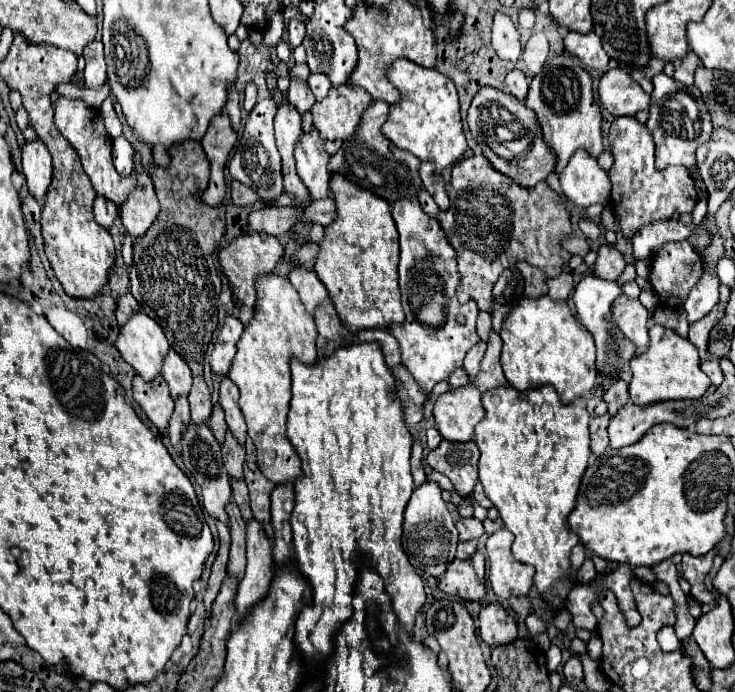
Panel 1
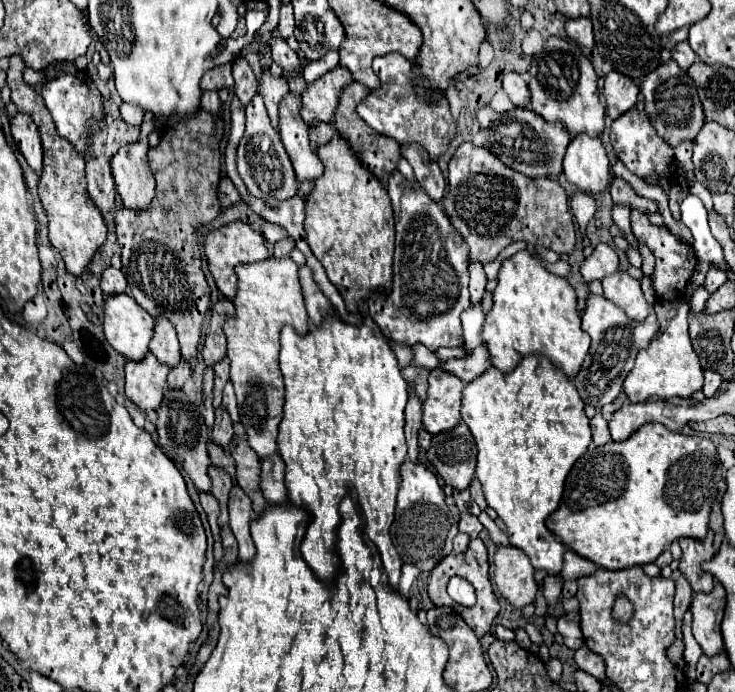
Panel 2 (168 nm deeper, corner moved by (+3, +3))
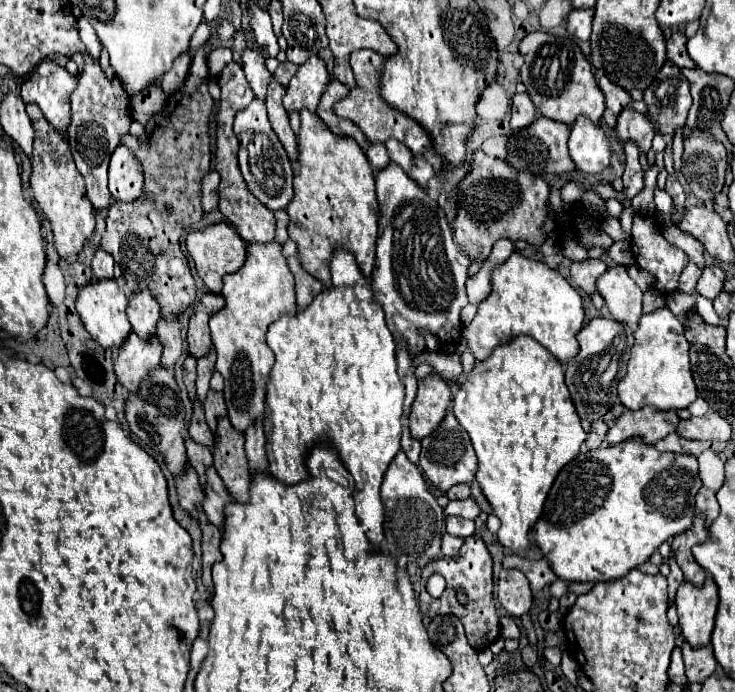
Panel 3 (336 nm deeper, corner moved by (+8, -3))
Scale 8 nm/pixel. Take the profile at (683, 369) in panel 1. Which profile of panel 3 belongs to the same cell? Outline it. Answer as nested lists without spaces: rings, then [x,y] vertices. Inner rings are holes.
[[[655,309],[641,317],[635,343],[631,347],[631,359],[627,363],[627,375],[619,383],[619,399],[627,409],[641,409],[653,405],[657,409],[687,409],[697,399],[697,389],[689,367],[689,343],[681,321],[667,309]]]

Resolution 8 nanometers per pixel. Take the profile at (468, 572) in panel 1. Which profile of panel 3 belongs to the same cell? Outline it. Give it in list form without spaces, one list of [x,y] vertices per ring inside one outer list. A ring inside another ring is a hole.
[[[471,535],[469,539],[465,539],[459,555],[455,555],[455,557],[439,557],[439,559],[433,559],[431,563],[427,563],[423,567],[423,573],[421,573],[421,591],[419,591],[419,607],[421,607],[421,613],[427,615],[427,617],[455,615],[463,623],[467,641],[475,649],[489,647],[495,639],[499,639],[501,629],[499,629],[497,607],[495,607],[495,601],[493,601],[493,563],[491,563],[491,555],[487,551],[487,545],[483,543],[481,537]],[[433,573],[441,573],[445,577],[445,581],[447,581],[447,589],[445,589],[445,593],[439,599],[433,599],[425,591],[427,577],[433,575]],[[457,587],[465,589],[465,593],[469,597],[467,605],[457,603],[457,599],[455,599],[455,589]]]

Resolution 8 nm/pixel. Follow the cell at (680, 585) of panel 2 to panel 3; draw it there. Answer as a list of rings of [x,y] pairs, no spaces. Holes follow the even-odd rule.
[[[673,553],[669,555],[669,567],[671,567],[671,573],[667,575],[667,583],[669,583],[669,603],[673,603],[675,601],[675,591],[683,583],[683,573],[681,573],[681,569],[679,569]]]

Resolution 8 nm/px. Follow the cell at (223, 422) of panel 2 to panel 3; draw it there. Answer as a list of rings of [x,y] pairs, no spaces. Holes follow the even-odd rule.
[[[209,389],[207,399],[203,401],[203,405],[205,405],[207,423],[213,429],[217,425],[215,419],[219,419],[219,415],[227,415],[227,407],[225,407],[225,401],[223,401],[223,393],[217,393],[217,391],[211,391]]]

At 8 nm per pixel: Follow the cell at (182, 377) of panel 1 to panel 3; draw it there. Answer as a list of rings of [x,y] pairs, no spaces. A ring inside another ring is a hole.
[[[135,291],[129,293],[127,303],[127,317],[133,327],[133,331],[141,337],[153,337],[157,329],[157,319],[161,317],[161,307],[157,299],[151,295],[151,291]]]

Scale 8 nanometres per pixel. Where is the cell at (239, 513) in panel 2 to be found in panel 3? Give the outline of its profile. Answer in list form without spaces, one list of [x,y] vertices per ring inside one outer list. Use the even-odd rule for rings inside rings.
[[[213,467],[207,469],[207,485],[205,485],[205,499],[203,499],[203,511],[207,513],[209,521],[217,525],[219,529],[223,527],[223,507],[231,501],[231,495],[225,491],[225,485],[221,483],[221,477]]]

